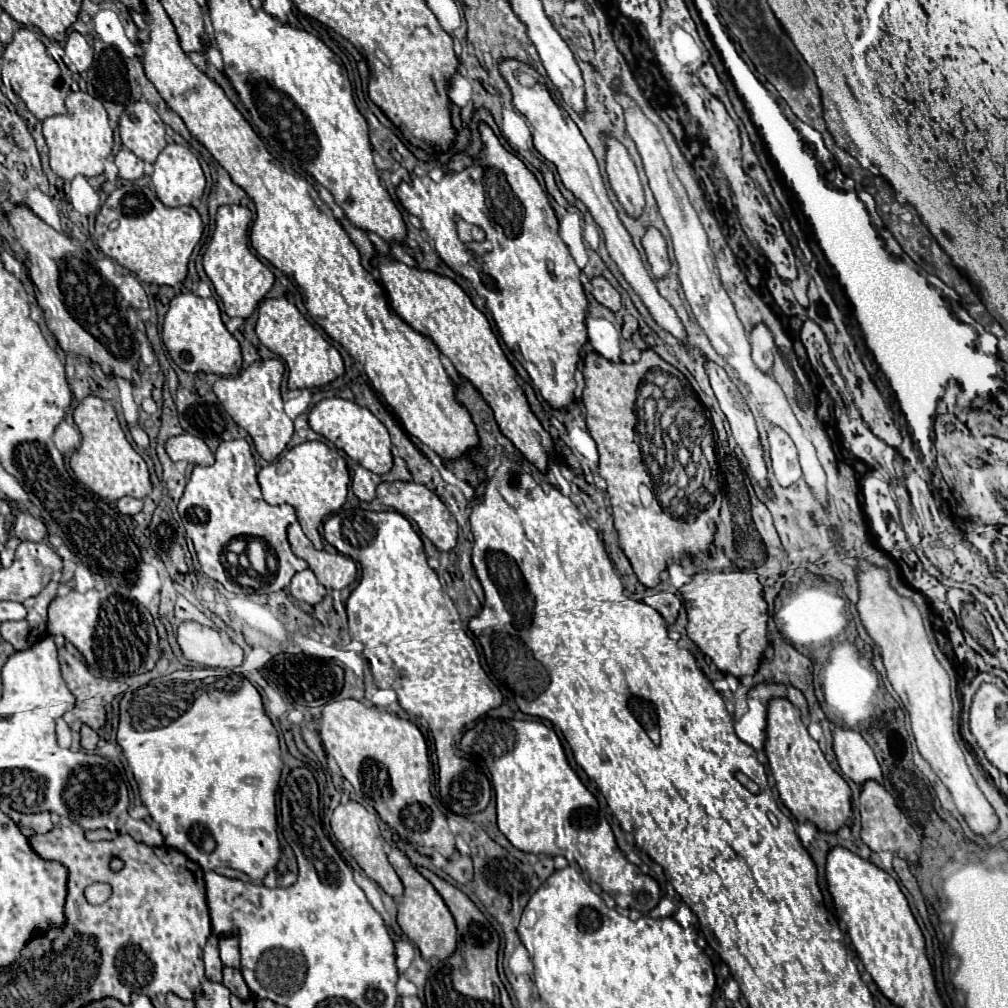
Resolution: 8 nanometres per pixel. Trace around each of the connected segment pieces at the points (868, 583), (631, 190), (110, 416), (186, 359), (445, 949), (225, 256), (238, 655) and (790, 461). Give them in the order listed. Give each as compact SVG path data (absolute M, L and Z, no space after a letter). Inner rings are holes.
M864 558L858 560L858 584L860 584L860 600L858 612L864 628L868 630L870 638L880 648L880 656L886 666L888 680L892 682L894 690L900 694L912 722L912 732L918 744L922 758L932 766L934 774L944 782L950 790L952 800L958 812L968 822L970 830L978 836L988 836L998 830L998 816L990 802L980 792L978 784L974 782L964 754L954 740L952 734L952 698L950 698L950 678L946 670L934 656L931 639L933 628L922 626L920 612L916 604L904 596L898 596L890 582L888 572L874 564L868 564Z
M608 142L606 170L610 186L630 218L640 218L644 210L644 190L632 158L620 142Z
M86 396L74 408L74 422L80 428L82 442L78 450L74 450L70 458L70 466L75 479L98 494L102 500L111 503L120 500L122 496L146 498L152 492L150 474L142 456L132 448L126 440L116 410L110 402L98 396Z
M192 292L178 294L170 300L170 308L162 324L162 342L172 362L184 372L210 372L218 376L236 376L242 368L242 352L236 338L220 320L214 298L200 298Z
M392 848L388 854L388 860L404 884L404 900L398 906L400 928L420 948L422 958L426 958L426 960L428 958L440 958L440 960L448 958L456 950L456 924L454 924L454 918L452 918L448 906L444 904L442 896L414 868L414 864L408 860L408 856L402 850Z
M220 206L216 214L216 230L212 234L212 240L208 244L208 250L204 252L202 264L204 272L214 284L216 294L220 296L224 304L224 312L240 318L252 316L260 300L266 296L266 292L274 284L274 274L268 266L264 266L248 248L248 226L252 222L252 214L244 206Z
M192 620L178 626L176 640L186 660L206 668L236 668L244 660L242 648L236 646L224 632Z
M770 426L768 430L770 438L770 458L772 458L772 468L776 474L776 480L780 486L792 486L796 480L802 478L802 468L798 462L798 452L794 442L784 434L782 430L776 430L776 426Z

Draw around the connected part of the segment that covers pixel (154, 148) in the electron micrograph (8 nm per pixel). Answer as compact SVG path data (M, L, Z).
M134 102L120 114L120 138L124 148L144 162L156 162L166 146L162 118L148 102Z

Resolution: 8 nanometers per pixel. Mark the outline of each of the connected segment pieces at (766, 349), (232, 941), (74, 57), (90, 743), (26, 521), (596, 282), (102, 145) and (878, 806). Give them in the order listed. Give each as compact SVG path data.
M758 324L750 332L750 342L752 342L752 360L754 360L754 364L764 374L772 374L774 352L776 352L776 344L774 344L772 332L764 324Z
M234 934L220 936L218 948L220 948L220 958L222 958L224 966L240 968L240 948L238 948L238 938Z
M70 32L66 46L64 46L64 52L66 52L68 60L76 66L78 72L84 72L92 66L92 48L82 34Z
M82 726L80 738L82 738L82 748L84 750L94 750L96 744L98 744L98 734L90 726Z
M20 512L14 520L14 526L12 526L14 534L20 538L20 540L30 540L30 542L40 542L46 538L46 526L30 516L28 512Z
M596 276L590 282L592 282L592 296L600 304L604 304L612 312L616 312L620 308L620 294L612 288L612 284L606 278L602 278L602 276Z
M72 92L66 98L66 114L44 120L44 138L50 154L50 168L68 182L78 174L86 178L100 176L104 172L104 160L110 156L114 144L112 128L102 102L86 92Z
M866 782L862 786L862 794L860 794L860 822L862 822L860 838L872 852L888 850L888 852L892 852L894 856L898 856L898 858L902 858L906 862L918 864L920 838L918 838L916 830L910 826L908 818L896 806L894 798L886 792L884 786L880 786L876 782Z

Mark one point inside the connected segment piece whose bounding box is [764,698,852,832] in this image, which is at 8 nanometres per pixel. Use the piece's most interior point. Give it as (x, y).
(807, 784)

